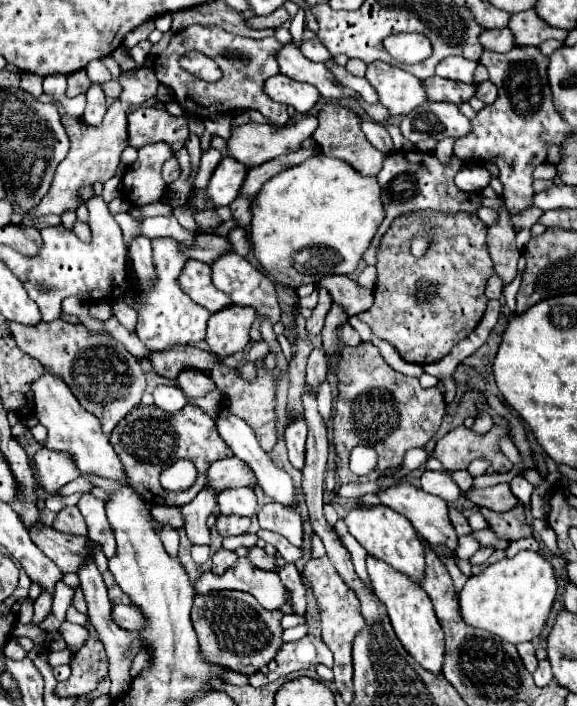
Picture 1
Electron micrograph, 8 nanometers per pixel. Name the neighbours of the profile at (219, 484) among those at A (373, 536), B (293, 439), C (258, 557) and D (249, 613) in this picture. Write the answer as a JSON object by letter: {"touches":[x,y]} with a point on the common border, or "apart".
{"A":"apart","B":"apart","C":"apart","D":"apart"}

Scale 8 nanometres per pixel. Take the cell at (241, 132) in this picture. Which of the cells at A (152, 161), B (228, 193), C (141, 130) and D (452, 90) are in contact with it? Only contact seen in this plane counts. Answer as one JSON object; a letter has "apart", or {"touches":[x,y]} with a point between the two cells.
{"A":"apart","B":{"touches":[237,160]},"C":"apart","D":"apart"}

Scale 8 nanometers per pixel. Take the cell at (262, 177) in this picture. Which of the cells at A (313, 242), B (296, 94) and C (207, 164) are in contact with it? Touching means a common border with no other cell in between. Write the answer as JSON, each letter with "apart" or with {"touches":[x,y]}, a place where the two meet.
{"A":{"touches":[285,170]},"B":"apart","C":"apart"}

